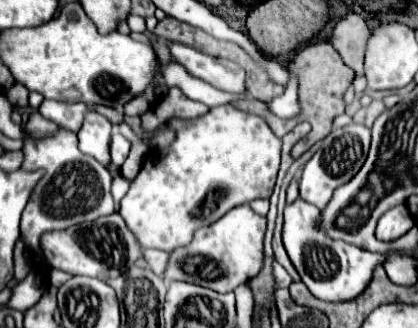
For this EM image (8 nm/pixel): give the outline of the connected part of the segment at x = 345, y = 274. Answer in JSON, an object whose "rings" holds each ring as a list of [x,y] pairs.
{"rings":[[[302,199],[294,201],[292,205],[286,205],[284,227],[282,227],[284,247],[302,283],[310,289],[314,297],[322,301],[350,301],[366,289],[368,281],[372,279],[374,267],[384,263],[386,255],[368,253],[356,245],[328,237],[328,233],[324,233],[324,229],[320,227],[318,217],[320,211]]]}

